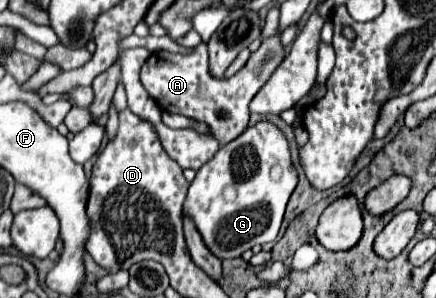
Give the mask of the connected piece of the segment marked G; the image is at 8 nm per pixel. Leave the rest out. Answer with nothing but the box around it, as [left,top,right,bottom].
[183,122,299,258]

